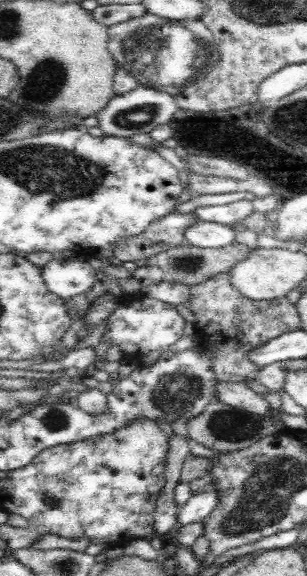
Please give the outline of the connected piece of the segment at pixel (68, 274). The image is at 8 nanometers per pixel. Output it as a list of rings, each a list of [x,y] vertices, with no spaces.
[[[51,258],[40,273],[48,291],[65,300],[85,292],[98,271],[87,260]]]

